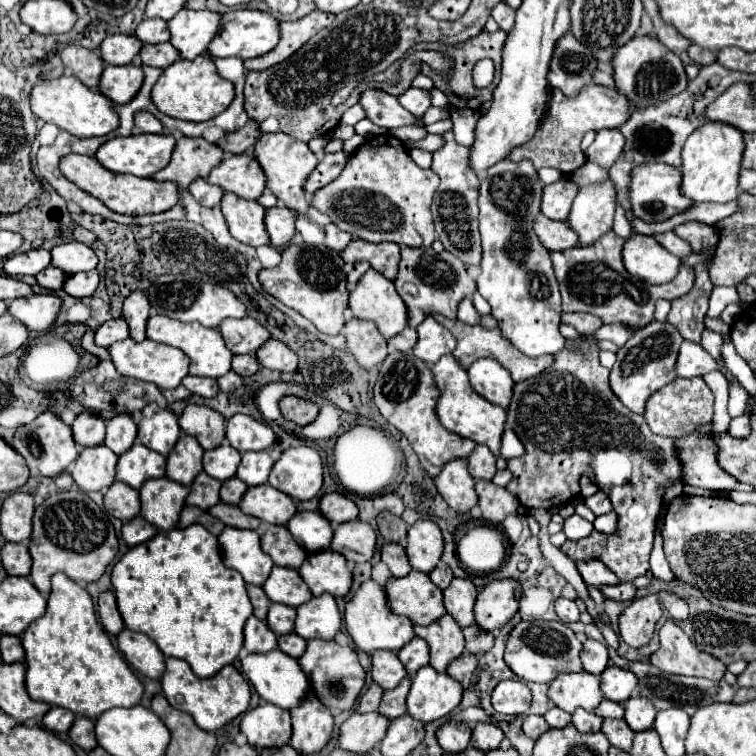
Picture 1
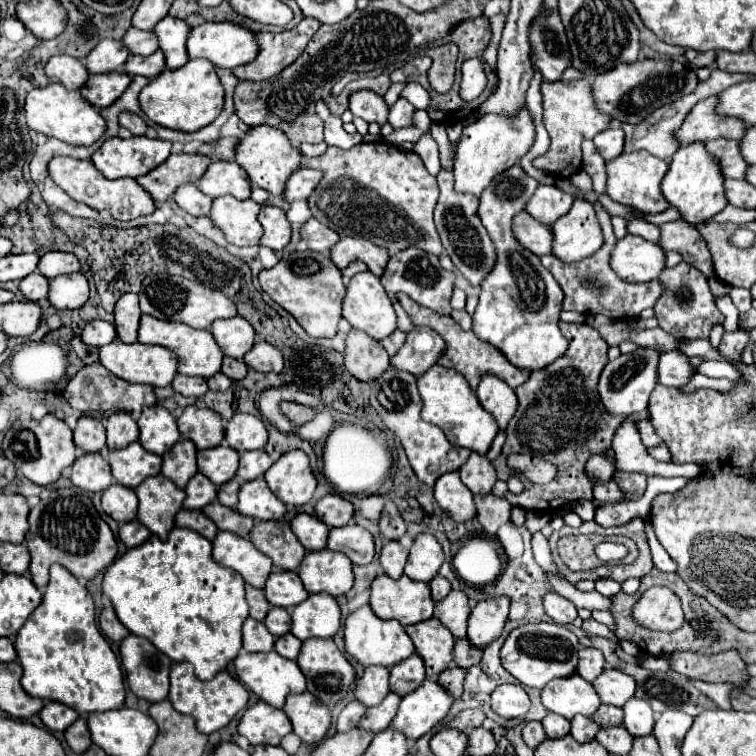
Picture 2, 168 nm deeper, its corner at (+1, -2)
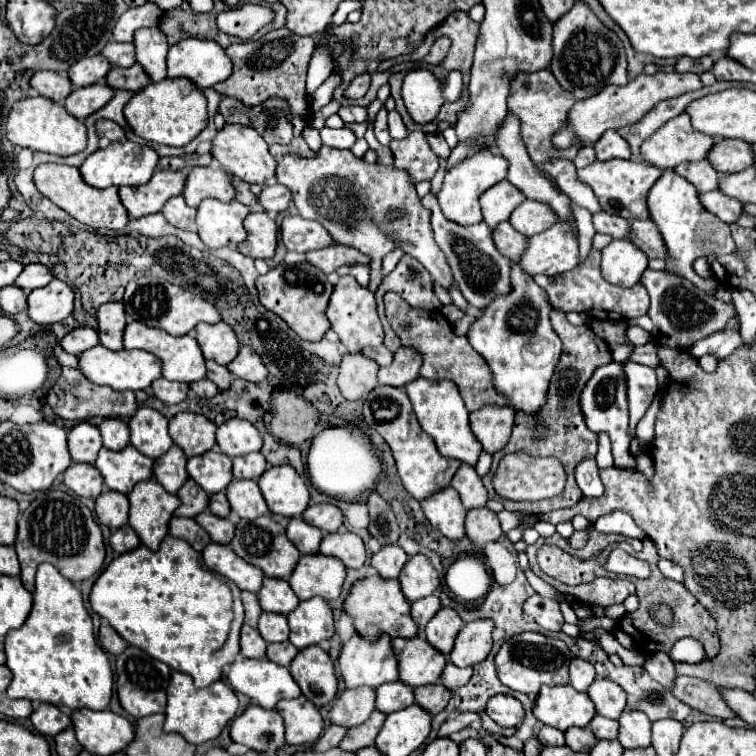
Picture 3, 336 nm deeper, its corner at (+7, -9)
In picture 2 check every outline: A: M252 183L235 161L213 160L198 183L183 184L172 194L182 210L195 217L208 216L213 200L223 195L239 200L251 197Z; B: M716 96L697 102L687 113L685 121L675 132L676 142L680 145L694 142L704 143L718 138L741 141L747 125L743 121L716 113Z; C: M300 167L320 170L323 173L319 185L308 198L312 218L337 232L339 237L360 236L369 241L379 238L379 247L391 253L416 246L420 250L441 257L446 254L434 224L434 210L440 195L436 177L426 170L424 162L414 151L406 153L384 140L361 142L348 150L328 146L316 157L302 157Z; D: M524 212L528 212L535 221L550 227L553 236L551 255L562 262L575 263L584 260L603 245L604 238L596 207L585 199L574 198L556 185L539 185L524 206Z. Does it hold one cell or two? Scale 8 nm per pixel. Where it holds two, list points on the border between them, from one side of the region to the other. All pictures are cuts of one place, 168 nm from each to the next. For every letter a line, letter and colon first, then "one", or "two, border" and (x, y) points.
A: two, border (196, 184), (204, 193), (214, 198)
B: one
C: one
D: two, border (575, 198), (570, 208), (549, 226)

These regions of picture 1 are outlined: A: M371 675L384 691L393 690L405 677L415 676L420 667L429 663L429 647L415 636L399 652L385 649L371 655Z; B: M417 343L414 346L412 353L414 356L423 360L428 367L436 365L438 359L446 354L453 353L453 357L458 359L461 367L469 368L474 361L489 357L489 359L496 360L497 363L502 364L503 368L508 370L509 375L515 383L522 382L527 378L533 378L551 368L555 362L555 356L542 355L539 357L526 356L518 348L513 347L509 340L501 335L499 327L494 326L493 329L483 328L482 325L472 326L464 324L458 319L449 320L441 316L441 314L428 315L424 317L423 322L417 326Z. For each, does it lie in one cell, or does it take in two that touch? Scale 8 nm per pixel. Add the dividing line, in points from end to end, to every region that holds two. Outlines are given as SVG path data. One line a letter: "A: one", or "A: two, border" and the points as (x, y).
A: two, border (398, 652), (399, 660), (409, 675)
B: two, border (434, 315), (453, 335), (456, 341), (453, 352)

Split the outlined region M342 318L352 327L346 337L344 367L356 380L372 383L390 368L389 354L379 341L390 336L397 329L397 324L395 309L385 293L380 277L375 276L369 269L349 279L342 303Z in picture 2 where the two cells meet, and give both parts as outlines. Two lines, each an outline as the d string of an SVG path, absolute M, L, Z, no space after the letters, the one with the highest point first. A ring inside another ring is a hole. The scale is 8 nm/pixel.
M369 269L349 279L342 303L342 318L349 322L352 329L362 330L378 341L387 338L397 329L395 309L385 293L380 277Z
M351 329L346 337L344 367L362 383L372 383L390 368L389 354L362 330Z

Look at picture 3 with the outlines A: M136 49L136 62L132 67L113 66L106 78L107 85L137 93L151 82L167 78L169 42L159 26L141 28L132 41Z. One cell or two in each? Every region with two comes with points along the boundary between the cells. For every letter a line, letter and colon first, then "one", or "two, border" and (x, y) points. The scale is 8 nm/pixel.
A: two, border (135, 62), (142, 66), (152, 81)

